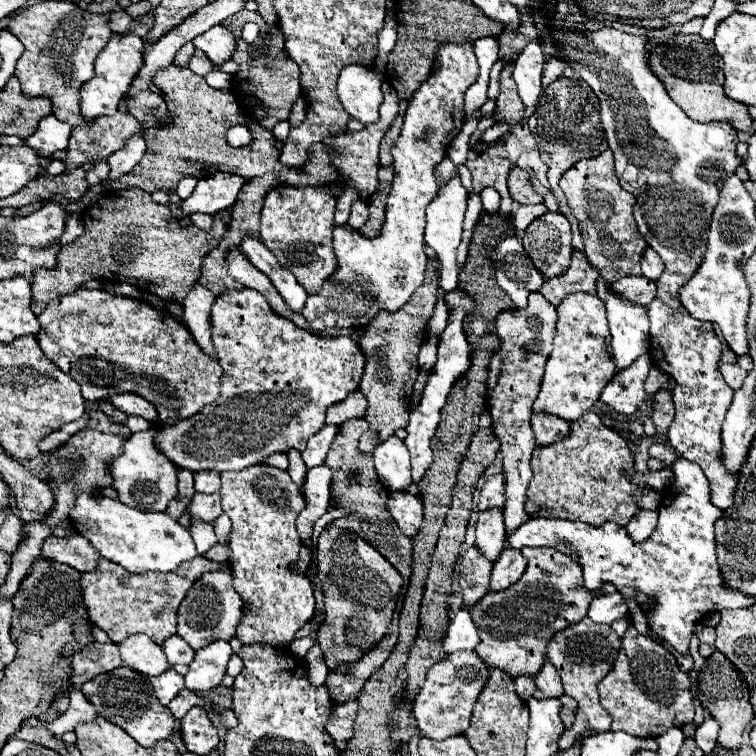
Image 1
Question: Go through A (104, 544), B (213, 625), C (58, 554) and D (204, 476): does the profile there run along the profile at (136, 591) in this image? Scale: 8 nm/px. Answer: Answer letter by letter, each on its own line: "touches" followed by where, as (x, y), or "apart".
A: touches (146, 571)
B: touches (190, 587)
C: touches (95, 570)
D: apart

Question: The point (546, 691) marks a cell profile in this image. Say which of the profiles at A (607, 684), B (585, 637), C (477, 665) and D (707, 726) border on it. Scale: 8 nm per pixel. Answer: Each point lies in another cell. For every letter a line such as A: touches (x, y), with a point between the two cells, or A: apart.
A: apart
B: touches (557, 673)
C: apart
D: apart

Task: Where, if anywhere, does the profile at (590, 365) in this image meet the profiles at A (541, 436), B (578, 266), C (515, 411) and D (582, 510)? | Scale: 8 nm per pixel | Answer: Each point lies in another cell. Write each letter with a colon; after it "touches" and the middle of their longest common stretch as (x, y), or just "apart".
A: touches (552, 416)
B: touches (574, 293)
C: touches (547, 359)
D: touches (581, 415)

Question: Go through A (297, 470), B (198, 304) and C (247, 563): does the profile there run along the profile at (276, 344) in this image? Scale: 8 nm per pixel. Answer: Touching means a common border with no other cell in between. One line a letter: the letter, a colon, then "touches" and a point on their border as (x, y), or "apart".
A: touches (295, 449)
B: touches (210, 327)
C: touches (243, 468)

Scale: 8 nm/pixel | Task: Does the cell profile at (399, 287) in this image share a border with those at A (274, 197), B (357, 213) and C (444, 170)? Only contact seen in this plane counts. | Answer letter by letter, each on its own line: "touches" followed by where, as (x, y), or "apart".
A: touches (337, 264)
B: touches (351, 226)
C: touches (434, 173)

